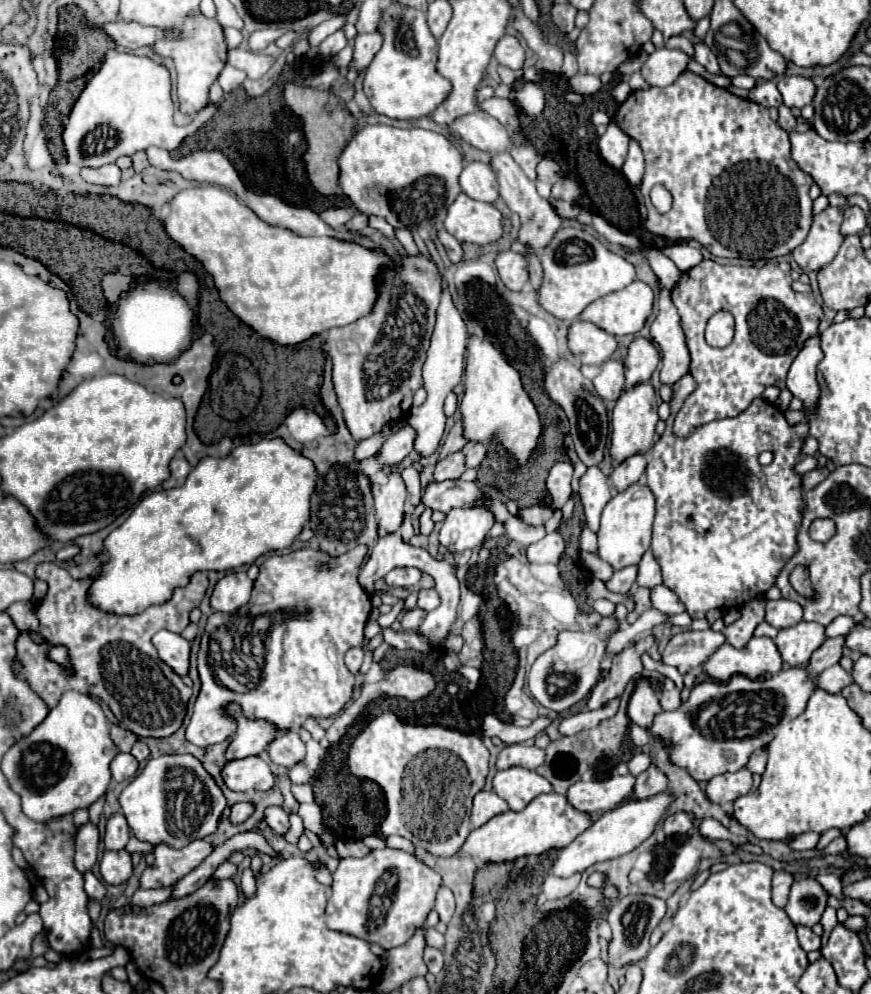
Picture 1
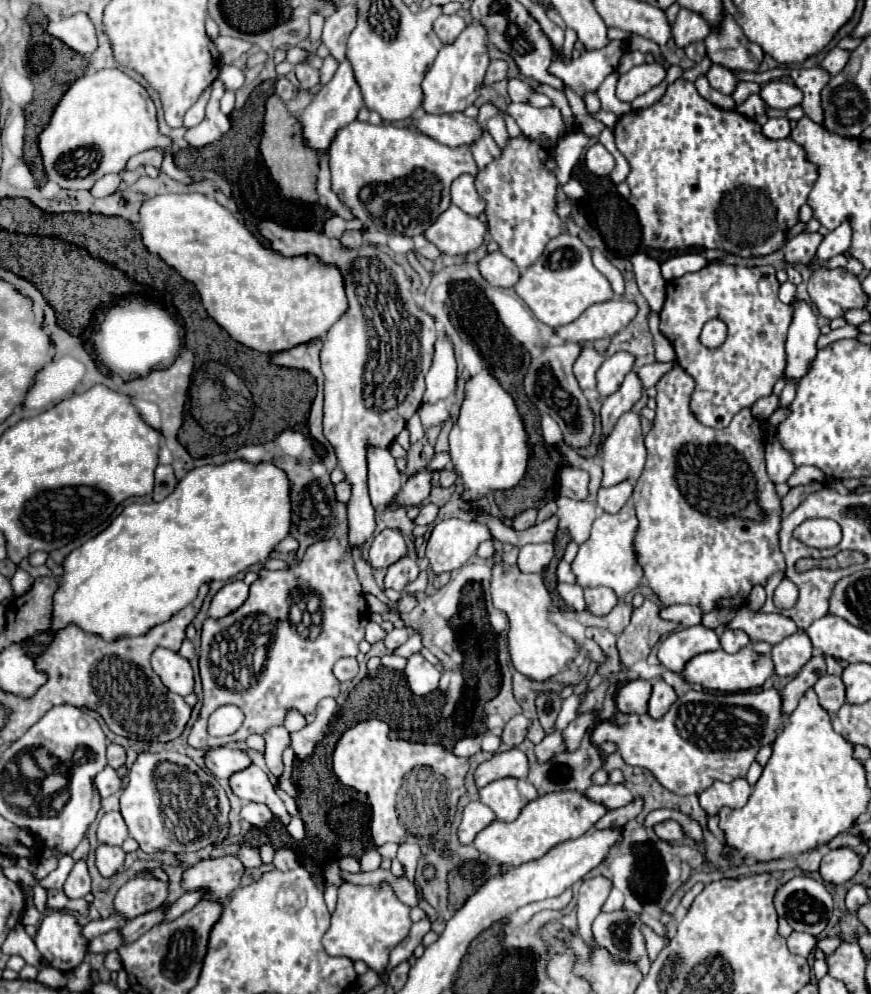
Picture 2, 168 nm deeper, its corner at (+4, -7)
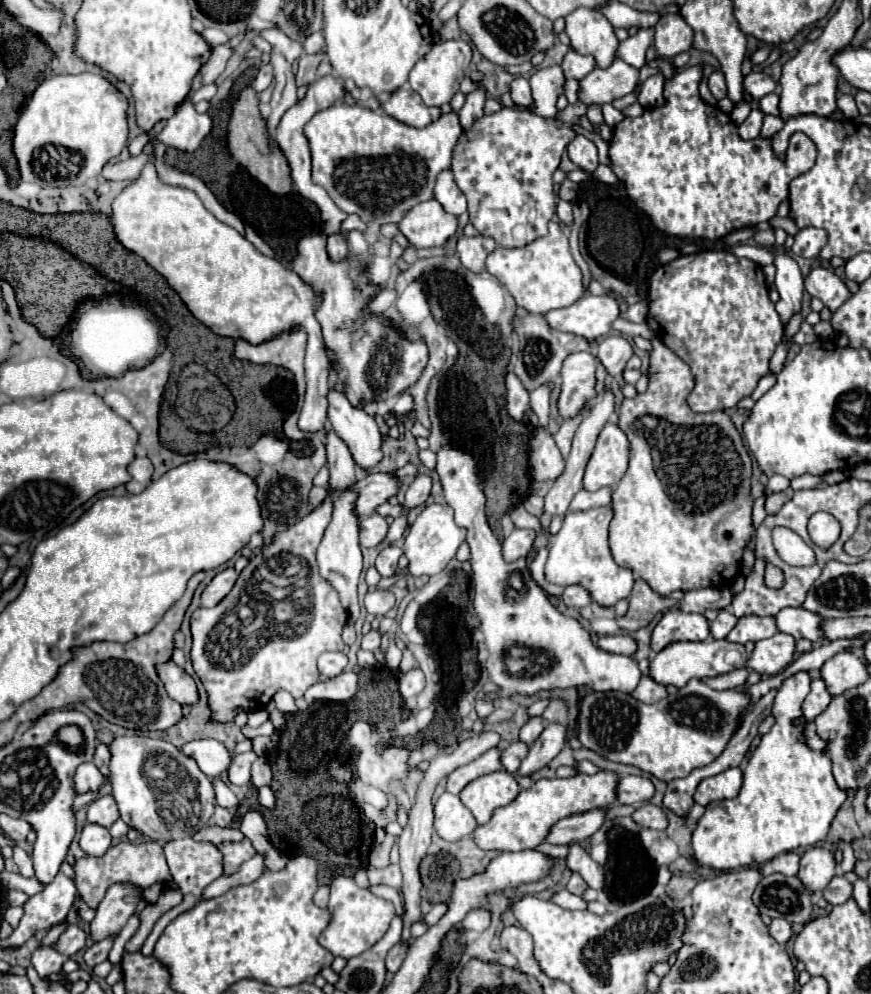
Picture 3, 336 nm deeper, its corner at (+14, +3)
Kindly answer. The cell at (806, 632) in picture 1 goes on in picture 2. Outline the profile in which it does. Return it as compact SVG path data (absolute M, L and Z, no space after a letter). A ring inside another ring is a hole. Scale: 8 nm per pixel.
M803 630L787 636L783 642L775 644L771 650L771 660L775 664L775 674L781 678L795 676L813 656L811 640Z

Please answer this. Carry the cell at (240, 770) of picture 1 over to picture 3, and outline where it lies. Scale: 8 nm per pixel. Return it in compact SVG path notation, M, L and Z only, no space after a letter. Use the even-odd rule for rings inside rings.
M251 750L251 752L245 752L245 754L237 754L227 770L227 776L229 776L229 782L247 790L251 786L251 764L255 762L257 754Z

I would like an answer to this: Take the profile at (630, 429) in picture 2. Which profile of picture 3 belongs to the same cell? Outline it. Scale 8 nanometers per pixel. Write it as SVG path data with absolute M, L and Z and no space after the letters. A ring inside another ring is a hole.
M607 422L597 438L597 446L585 468L583 486L587 490L599 490L601 486L615 486L629 464L631 442L617 422Z

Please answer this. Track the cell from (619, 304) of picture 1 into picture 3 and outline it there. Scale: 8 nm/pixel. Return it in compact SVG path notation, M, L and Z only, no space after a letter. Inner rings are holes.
M585 294L573 306L547 312L545 320L553 330L595 340L597 336L605 336L611 330L611 322L617 316L619 316L619 306L613 298Z

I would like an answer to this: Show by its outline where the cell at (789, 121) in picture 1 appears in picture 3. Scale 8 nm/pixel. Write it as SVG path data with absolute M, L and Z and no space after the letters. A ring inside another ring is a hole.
M753 110L745 122L739 124L739 136L743 140L753 140L761 134L761 126L763 126L763 118L765 114L761 110Z

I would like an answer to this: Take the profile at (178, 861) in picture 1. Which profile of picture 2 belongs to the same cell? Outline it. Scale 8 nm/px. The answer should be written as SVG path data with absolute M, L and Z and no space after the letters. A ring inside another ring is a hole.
M131 878L119 888L113 900L113 914L133 920L139 914L157 910L167 900L167 884L155 878Z

